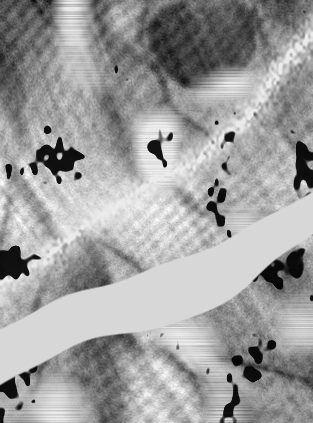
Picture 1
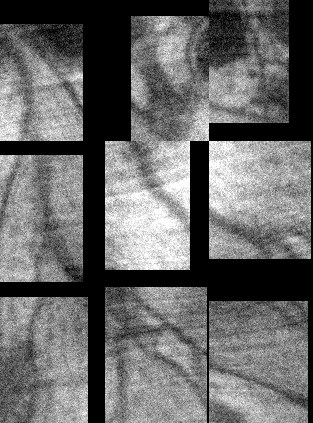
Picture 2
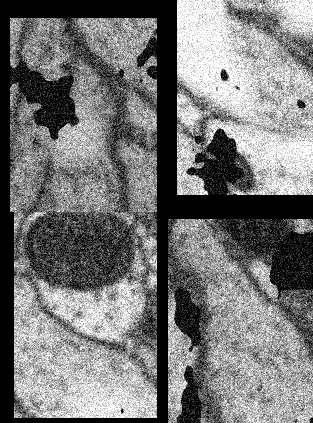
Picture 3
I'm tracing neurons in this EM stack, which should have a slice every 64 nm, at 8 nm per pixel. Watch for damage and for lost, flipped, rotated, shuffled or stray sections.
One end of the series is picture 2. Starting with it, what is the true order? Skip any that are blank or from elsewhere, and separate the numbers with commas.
2, 3, 1

